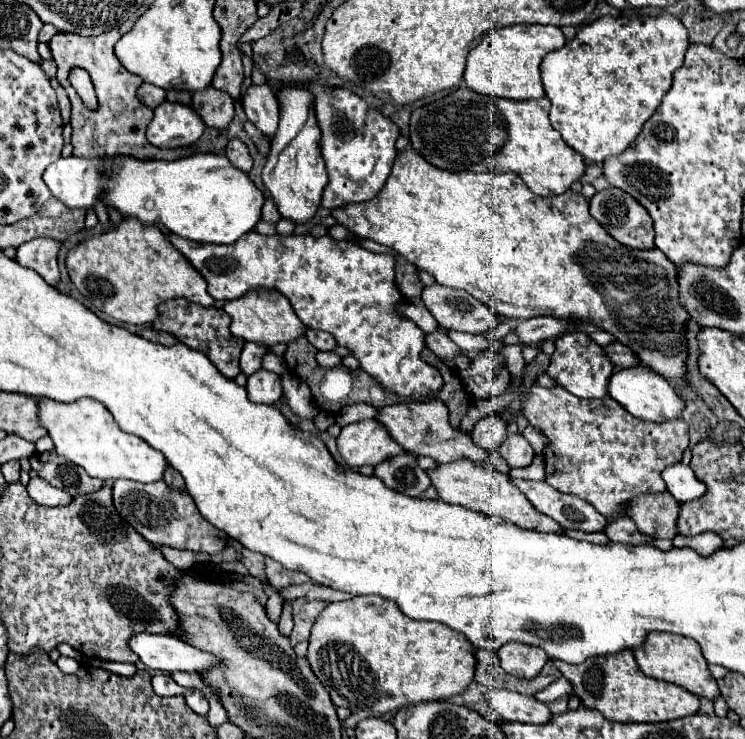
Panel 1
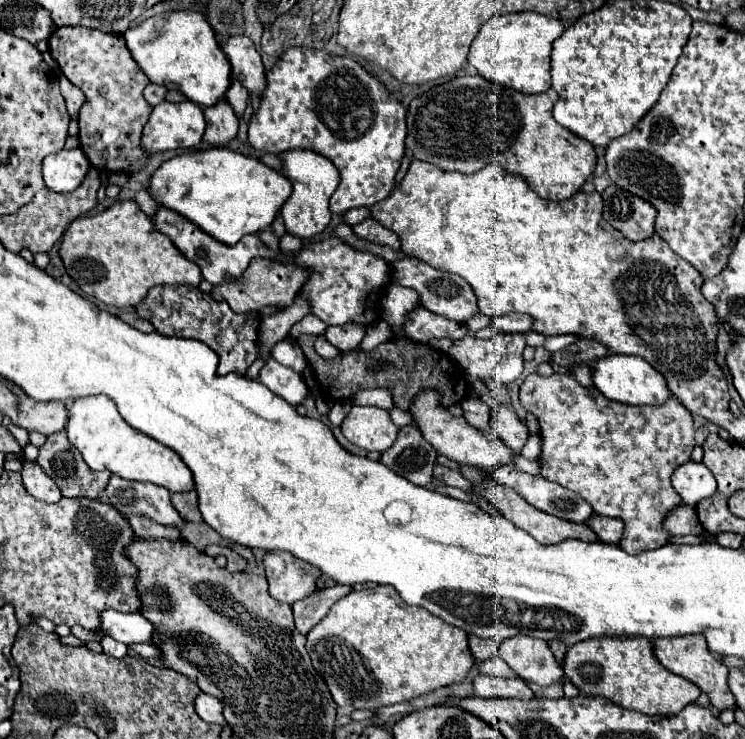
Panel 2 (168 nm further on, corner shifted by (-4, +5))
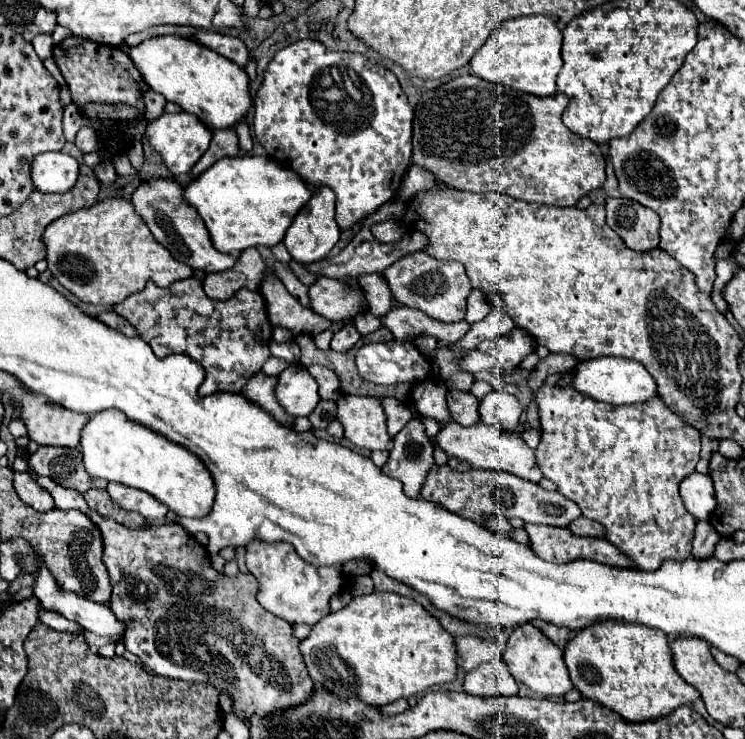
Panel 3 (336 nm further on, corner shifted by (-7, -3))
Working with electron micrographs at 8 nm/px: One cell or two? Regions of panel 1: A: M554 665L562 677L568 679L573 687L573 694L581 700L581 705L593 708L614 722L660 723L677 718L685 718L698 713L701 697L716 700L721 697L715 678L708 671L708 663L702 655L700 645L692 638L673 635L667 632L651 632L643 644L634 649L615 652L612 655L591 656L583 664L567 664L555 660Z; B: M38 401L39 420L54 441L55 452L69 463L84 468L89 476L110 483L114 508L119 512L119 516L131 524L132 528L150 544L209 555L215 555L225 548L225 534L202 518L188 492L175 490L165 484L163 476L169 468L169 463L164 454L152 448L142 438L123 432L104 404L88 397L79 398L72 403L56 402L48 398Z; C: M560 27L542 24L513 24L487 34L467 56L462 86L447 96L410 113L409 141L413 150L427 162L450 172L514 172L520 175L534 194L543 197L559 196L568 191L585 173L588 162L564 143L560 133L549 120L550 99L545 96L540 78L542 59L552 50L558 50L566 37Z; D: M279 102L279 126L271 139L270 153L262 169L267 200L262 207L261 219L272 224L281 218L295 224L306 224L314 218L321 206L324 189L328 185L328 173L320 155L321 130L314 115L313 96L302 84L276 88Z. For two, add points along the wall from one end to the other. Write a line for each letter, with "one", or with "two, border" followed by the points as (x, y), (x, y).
A: two, border (633, 649), (637, 665), (648, 675), (670, 681), (700, 697)
B: two, border (162, 480), (157, 479), (143, 483), (133, 479), (117, 478), (109, 482)
C: two, border (463, 85), (478, 92), (517, 100), (537, 99), (544, 95)
D: two, border (266, 195), (271, 198), (281, 217)

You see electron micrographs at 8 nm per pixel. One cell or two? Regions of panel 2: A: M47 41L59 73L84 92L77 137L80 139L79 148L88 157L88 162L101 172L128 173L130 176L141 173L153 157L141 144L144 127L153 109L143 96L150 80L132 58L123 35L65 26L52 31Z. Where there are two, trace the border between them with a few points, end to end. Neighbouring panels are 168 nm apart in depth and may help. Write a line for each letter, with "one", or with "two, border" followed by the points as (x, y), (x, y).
A: one

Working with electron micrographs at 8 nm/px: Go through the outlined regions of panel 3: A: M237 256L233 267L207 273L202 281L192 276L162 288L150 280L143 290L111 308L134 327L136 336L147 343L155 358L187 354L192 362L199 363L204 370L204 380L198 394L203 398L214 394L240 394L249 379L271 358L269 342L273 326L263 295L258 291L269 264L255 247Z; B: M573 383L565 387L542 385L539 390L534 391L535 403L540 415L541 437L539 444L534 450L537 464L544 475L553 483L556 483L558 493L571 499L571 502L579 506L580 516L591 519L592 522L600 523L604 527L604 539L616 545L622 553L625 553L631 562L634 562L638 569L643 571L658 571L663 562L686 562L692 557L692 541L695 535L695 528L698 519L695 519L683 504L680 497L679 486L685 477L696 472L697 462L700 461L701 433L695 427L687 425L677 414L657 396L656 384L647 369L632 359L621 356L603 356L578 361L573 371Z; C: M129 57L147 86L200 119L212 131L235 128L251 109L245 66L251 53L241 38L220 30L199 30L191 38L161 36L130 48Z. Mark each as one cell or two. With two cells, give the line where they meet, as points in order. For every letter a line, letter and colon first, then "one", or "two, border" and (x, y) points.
A: two, border (202, 281), (204, 292), (216, 299), (229, 297), (242, 286), (257, 290)
B: two, border (571, 385), (588, 397), (611, 404), (644, 401), (656, 396)
C: two, border (190, 38), (217, 53), (243, 67)

